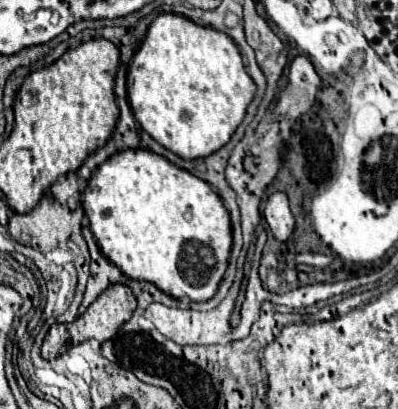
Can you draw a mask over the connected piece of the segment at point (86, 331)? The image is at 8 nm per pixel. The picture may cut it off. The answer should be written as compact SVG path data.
M112 283L82 317L76 319L78 331L84 339L108 341L126 323L136 309L136 297L130 287L122 283Z

